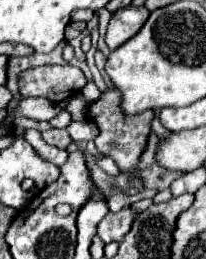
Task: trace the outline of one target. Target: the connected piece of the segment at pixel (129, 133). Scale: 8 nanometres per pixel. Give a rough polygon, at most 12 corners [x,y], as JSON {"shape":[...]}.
{"shape":[[121,92],[91,106],[95,146],[131,172],[147,144],[153,110],[129,116]]}

